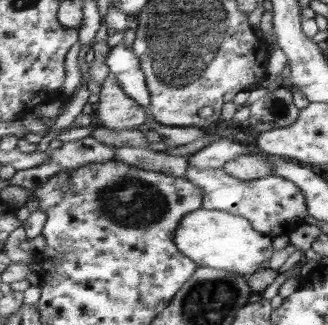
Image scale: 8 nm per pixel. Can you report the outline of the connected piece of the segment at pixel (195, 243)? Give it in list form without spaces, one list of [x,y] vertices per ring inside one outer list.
[[[204,207],[190,212],[182,219],[175,231],[174,240],[177,248],[186,257],[193,259],[198,267],[222,269],[248,276],[258,272],[262,263],[270,261],[274,250],[274,239],[270,235],[258,233],[252,222],[245,217]]]

